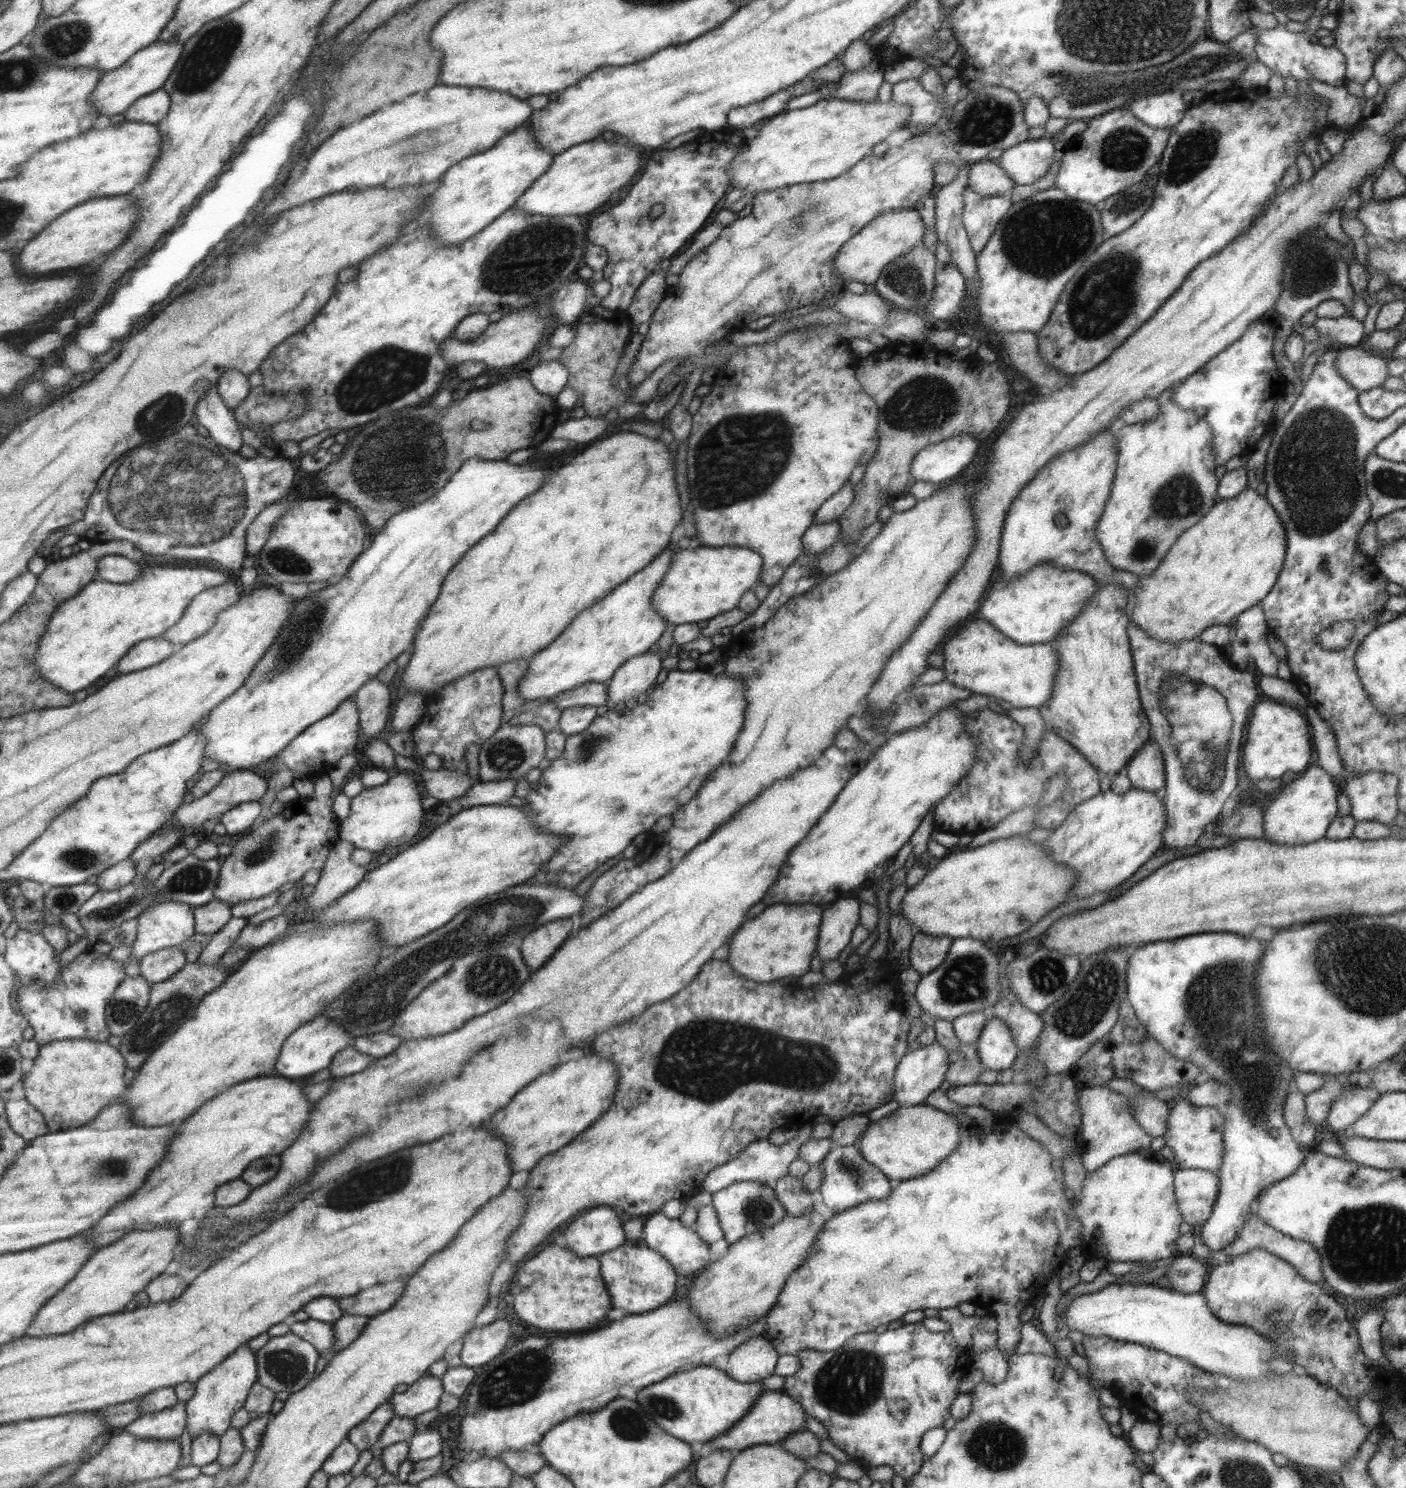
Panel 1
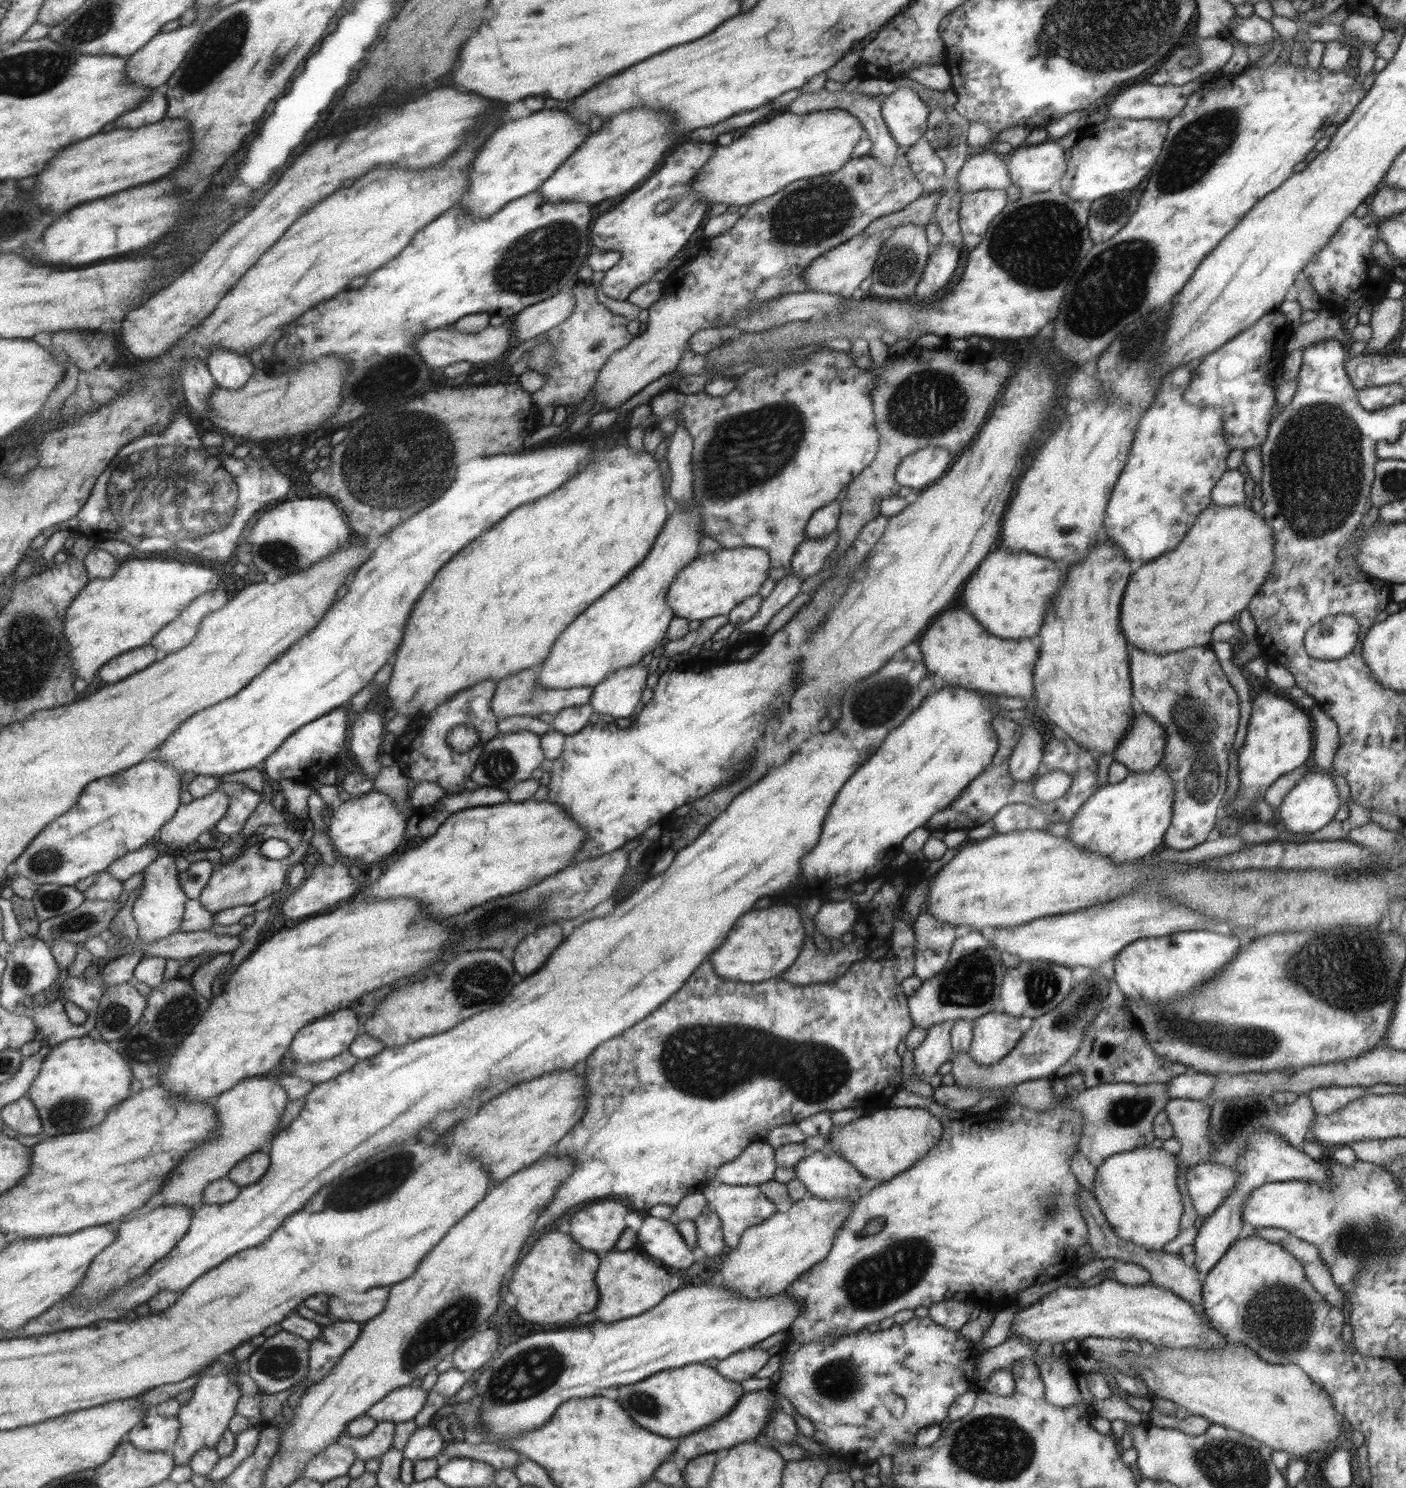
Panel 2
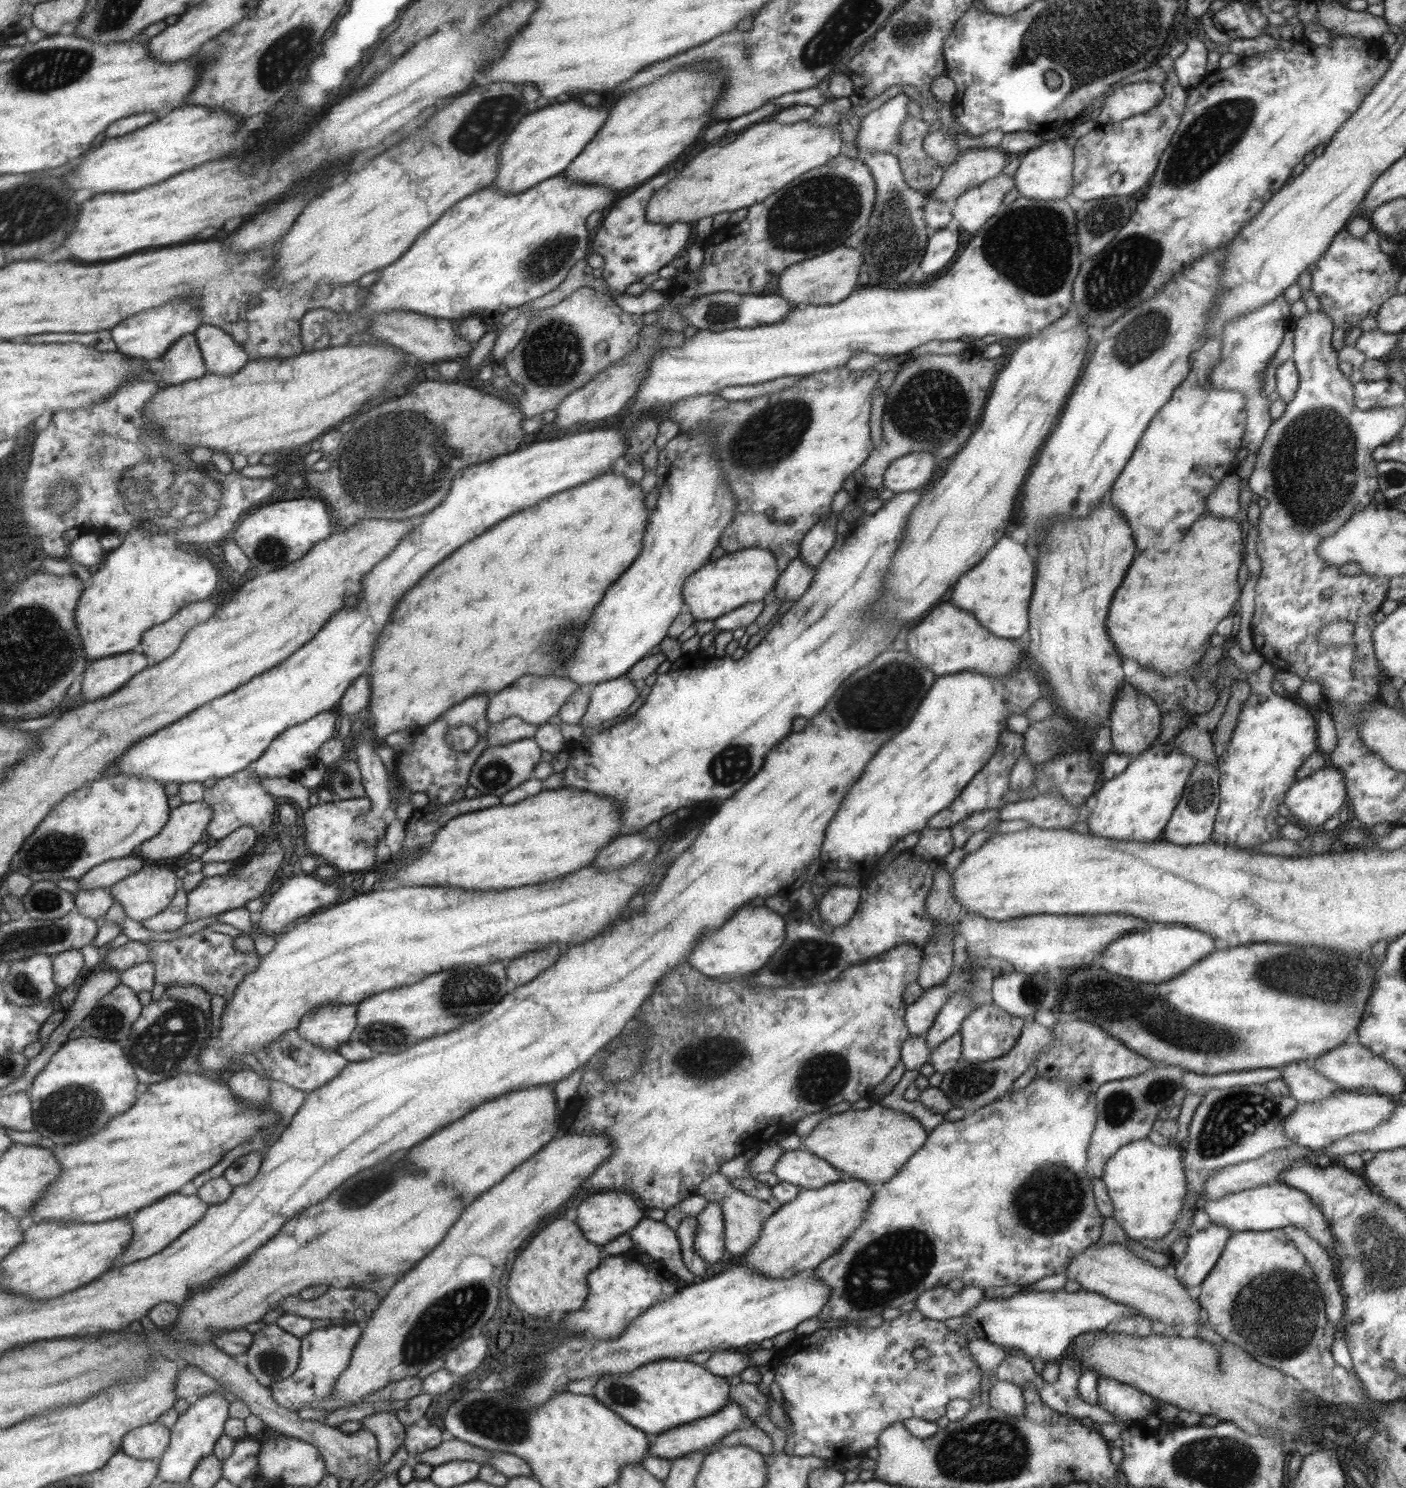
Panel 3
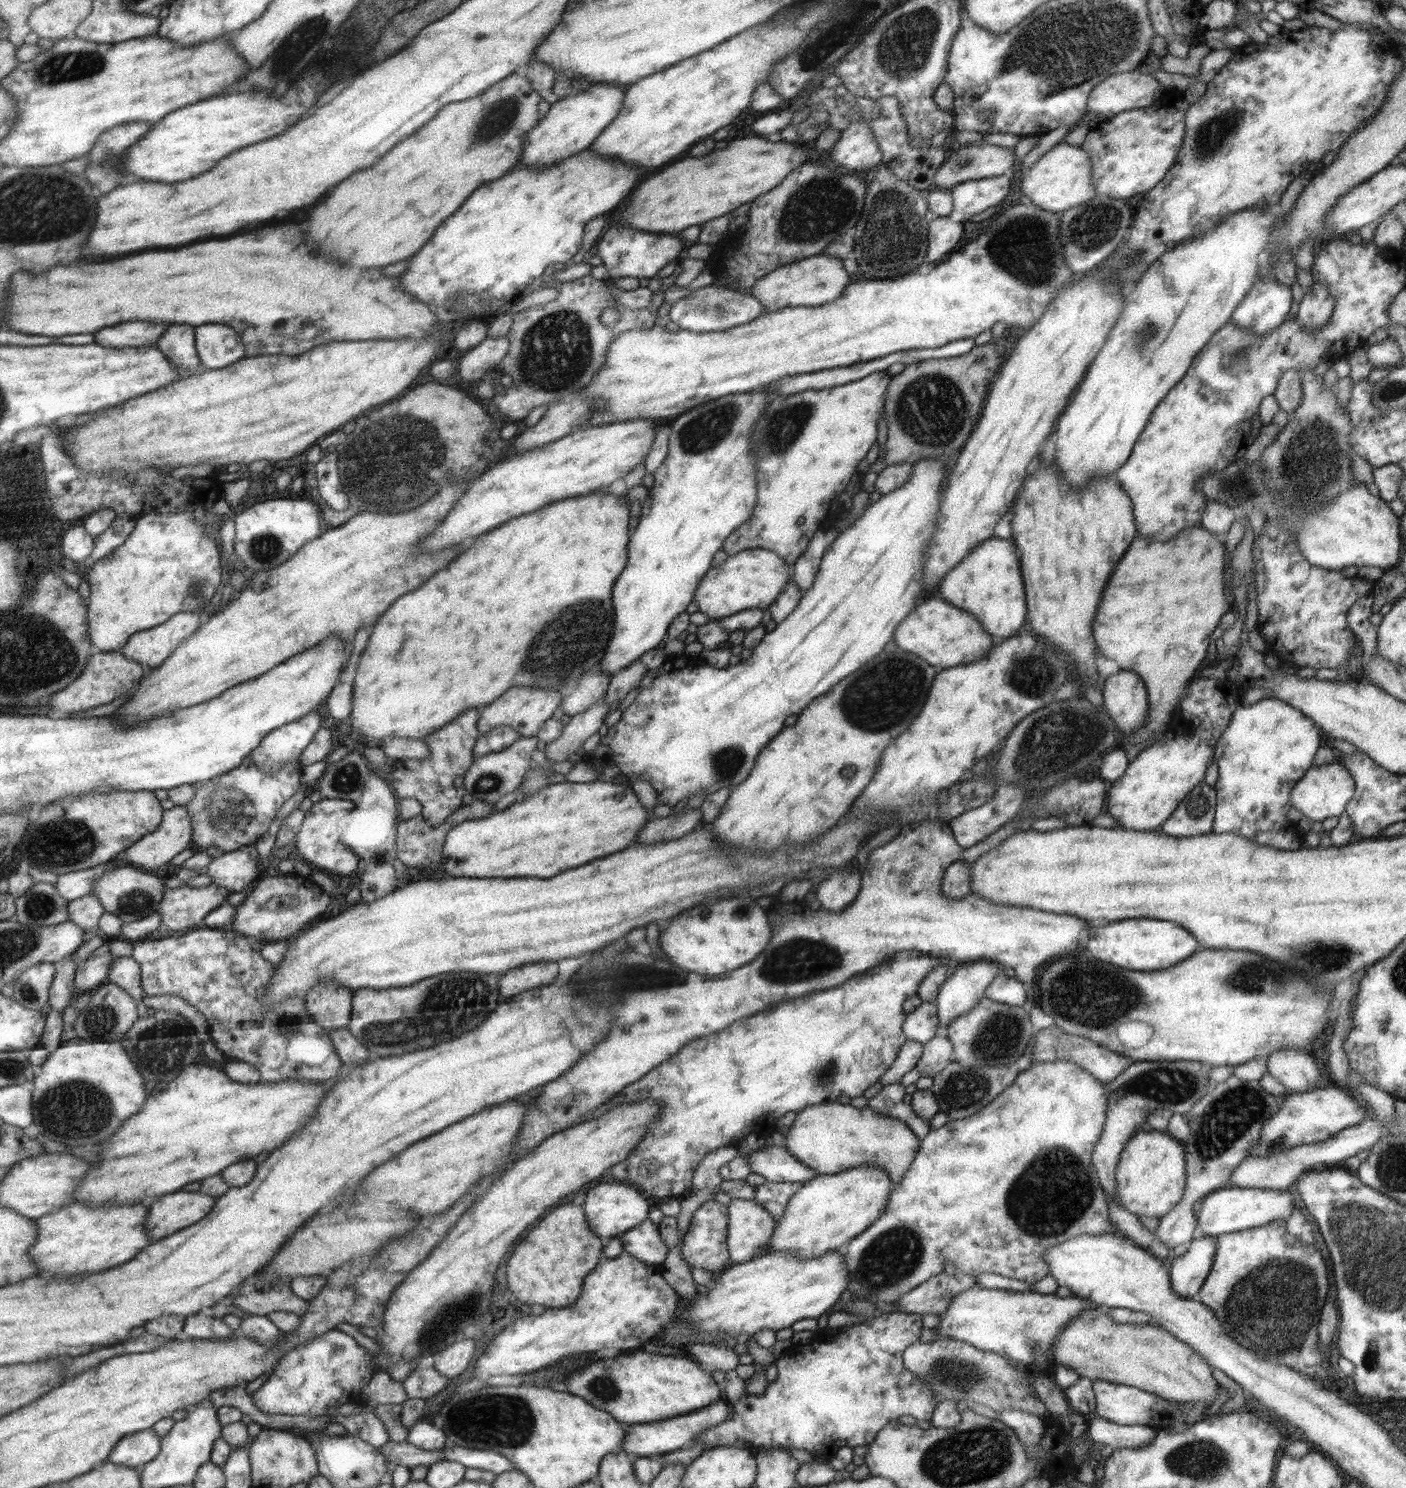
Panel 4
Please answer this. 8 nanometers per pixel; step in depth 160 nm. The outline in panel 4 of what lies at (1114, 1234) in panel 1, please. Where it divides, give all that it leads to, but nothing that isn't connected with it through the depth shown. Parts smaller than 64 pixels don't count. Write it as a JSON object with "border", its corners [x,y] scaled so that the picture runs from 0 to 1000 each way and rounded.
{"border":[[[810,759],[798,772],[794,784],[794,800],[796,809],[810,817],[825,819],[840,806],[844,795],[844,773],[840,766],[828,760]]]}

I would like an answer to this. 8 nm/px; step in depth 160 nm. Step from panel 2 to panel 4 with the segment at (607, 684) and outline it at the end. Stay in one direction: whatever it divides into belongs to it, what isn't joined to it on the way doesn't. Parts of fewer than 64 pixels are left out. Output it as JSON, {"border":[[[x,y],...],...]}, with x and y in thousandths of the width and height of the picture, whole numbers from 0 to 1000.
{"border":[[[428,468],[426,472],[420,474],[417,477],[409,480],[403,487],[400,487],[399,493],[394,498],[388,501],[386,506],[390,512],[403,511],[405,507],[411,506],[415,497],[426,491],[429,487],[430,478],[435,477],[430,472]]]}

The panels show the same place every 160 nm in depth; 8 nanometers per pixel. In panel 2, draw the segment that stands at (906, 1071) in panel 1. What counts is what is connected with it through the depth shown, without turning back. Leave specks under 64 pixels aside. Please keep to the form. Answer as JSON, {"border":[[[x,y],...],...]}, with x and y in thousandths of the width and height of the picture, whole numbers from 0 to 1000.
{"border":[[[672,685],[659,692],[656,701],[649,706],[652,726],[661,727],[667,716],[676,711],[676,694],[679,685]]]}

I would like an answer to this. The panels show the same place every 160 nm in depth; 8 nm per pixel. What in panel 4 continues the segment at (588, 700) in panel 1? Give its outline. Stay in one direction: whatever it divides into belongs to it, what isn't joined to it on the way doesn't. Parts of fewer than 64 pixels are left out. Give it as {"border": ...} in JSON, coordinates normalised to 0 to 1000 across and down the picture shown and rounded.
{"border":[[[364,461],[356,466],[351,472],[341,476],[341,483],[339,490],[341,494],[345,493],[354,488],[362,488],[368,492],[371,495],[377,495],[381,493],[385,487],[392,482],[400,472],[400,462],[397,464],[388,462],[378,462],[375,461]]]}

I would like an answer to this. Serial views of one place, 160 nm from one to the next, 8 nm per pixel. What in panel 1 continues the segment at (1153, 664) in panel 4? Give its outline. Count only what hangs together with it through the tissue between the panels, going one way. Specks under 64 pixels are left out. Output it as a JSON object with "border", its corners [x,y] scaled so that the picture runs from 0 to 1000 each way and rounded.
{"border":[[[887,327],[880,333],[874,335],[868,335],[846,356],[843,356],[831,368],[831,371],[826,375],[824,380],[820,386],[810,386],[809,388],[808,394],[805,397],[806,410],[804,410],[804,419],[809,420],[812,424],[823,431],[839,431],[839,430],[846,430],[853,429],[854,424],[860,421],[866,419],[873,420],[877,415],[880,415],[884,410],[887,410],[889,407],[893,407],[895,405],[904,397],[908,386],[911,383],[911,380],[914,374],[914,357],[913,353],[910,350],[910,347],[903,338],[900,337],[900,334],[896,333],[893,329]]]}

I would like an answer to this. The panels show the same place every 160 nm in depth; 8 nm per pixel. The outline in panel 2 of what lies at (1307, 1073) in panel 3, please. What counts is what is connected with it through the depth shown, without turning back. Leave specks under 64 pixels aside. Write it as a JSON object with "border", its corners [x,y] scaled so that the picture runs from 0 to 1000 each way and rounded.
{"border":[[[945,730],[934,731],[934,733],[930,735],[930,737],[936,749],[945,749],[968,737],[972,737],[972,735],[969,730]]]}

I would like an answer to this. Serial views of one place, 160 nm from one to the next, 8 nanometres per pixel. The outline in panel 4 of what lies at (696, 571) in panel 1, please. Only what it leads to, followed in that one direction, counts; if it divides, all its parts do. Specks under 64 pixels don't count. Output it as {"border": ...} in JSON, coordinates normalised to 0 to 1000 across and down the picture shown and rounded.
{"border":[[[531,369],[518,374],[513,380],[506,381],[496,391],[493,403],[496,411],[504,417],[513,417],[531,409],[543,411],[562,390],[563,381],[553,372],[543,369]]]}

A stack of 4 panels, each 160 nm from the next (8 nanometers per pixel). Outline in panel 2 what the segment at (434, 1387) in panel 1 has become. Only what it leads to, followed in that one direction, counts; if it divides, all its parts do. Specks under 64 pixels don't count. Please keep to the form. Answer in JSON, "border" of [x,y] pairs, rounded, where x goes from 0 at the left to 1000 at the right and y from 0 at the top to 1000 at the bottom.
{"border":[[[296,929],[284,932],[260,946],[257,950],[266,953],[267,956],[284,956],[293,954],[294,951],[299,948],[304,936],[304,934],[299,934]]]}

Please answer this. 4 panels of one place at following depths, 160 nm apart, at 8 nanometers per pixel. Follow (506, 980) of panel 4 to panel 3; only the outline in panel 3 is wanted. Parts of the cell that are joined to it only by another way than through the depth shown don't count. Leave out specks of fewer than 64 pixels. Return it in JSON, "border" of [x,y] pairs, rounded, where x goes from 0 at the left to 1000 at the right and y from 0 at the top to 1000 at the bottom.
{"border":[[[390,636],[390,637],[382,638],[379,641],[372,641],[361,649],[361,652],[359,652],[361,659],[363,659],[365,663],[373,662],[388,653],[388,651],[390,651],[390,649],[393,649],[396,644],[398,644],[398,636]]]}

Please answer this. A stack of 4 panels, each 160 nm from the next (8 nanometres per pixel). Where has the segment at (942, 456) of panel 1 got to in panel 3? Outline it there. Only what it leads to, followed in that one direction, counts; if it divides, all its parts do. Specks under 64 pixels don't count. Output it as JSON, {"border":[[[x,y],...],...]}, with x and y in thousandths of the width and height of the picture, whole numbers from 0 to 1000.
{"border":[[[659,304],[644,305],[632,311],[628,317],[628,327],[637,331],[644,331],[659,327],[666,308]]]}

